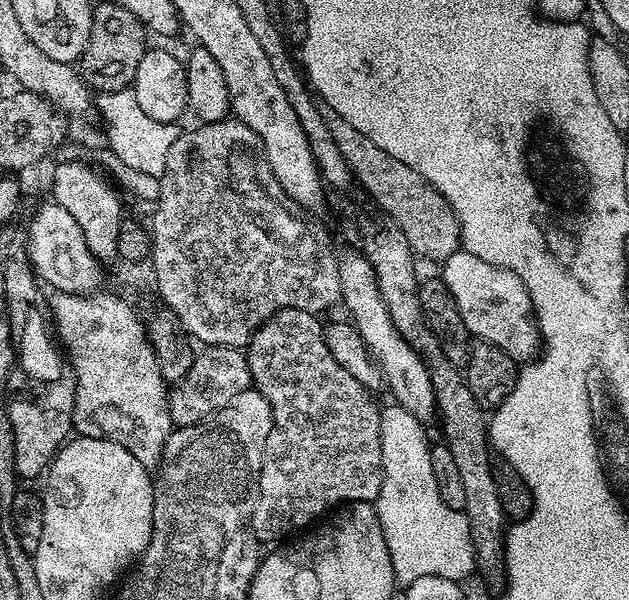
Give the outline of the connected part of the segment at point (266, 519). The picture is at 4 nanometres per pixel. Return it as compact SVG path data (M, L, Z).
M281 309L254 332L245 350L253 388L268 399L274 420L264 447L258 495L250 524L259 543L281 542L351 501L377 502L382 486L382 414L379 406L374 406L370 399L371 390L356 383L356 379L332 359L332 351L328 351L322 338L323 322L318 321L321 320L308 311Z

